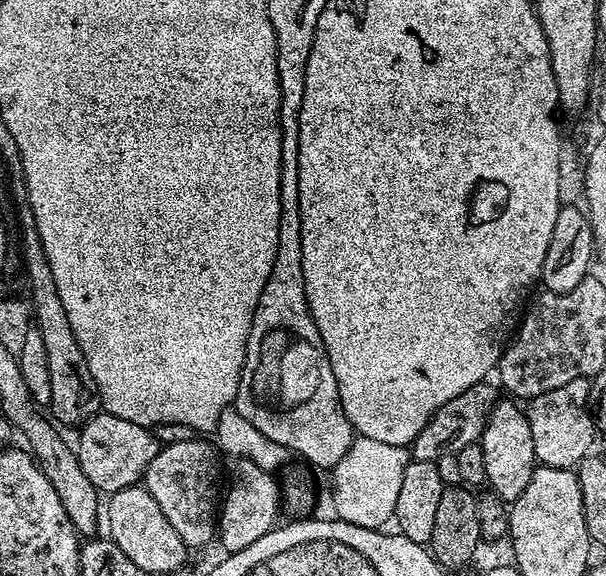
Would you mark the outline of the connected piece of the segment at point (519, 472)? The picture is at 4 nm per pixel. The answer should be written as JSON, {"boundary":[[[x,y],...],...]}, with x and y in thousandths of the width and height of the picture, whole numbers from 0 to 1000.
{"boundary":[[[843,693],[825,694],[804,729],[797,745],[794,771],[799,780],[802,840],[809,854],[818,856],[832,873],[851,870],[866,852],[873,832],[886,811],[883,778],[880,776],[880,748],[873,748],[873,727],[861,708],[855,710]]]}

